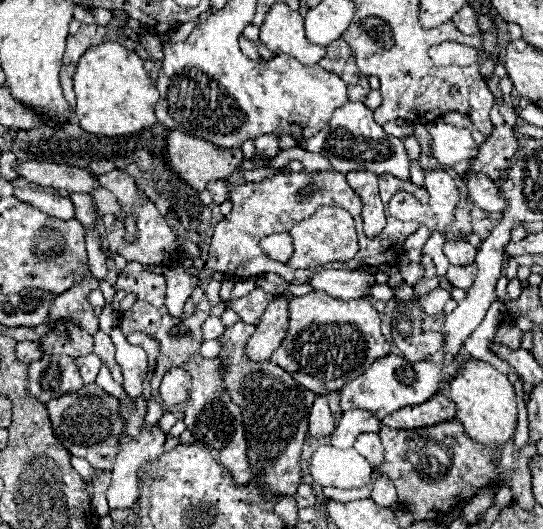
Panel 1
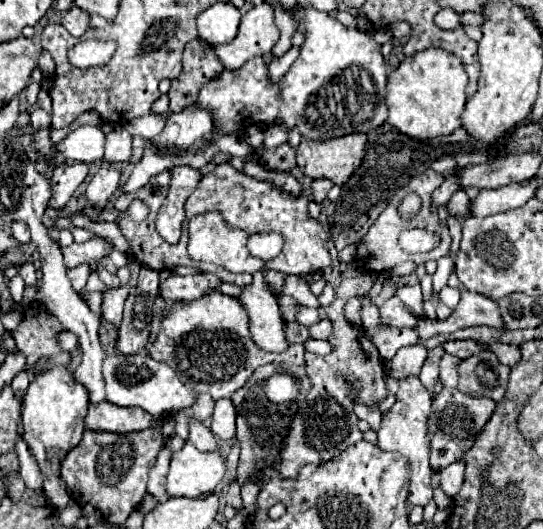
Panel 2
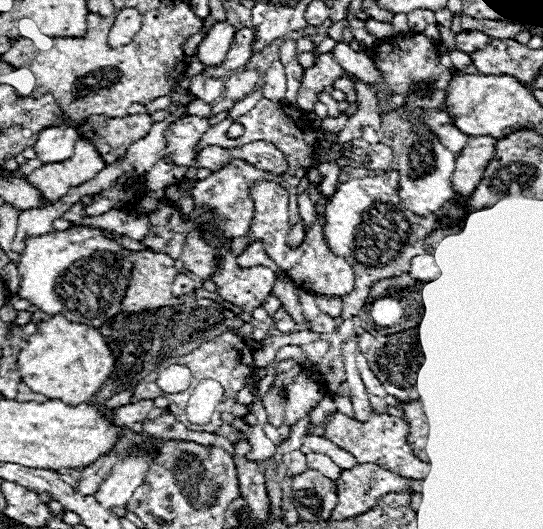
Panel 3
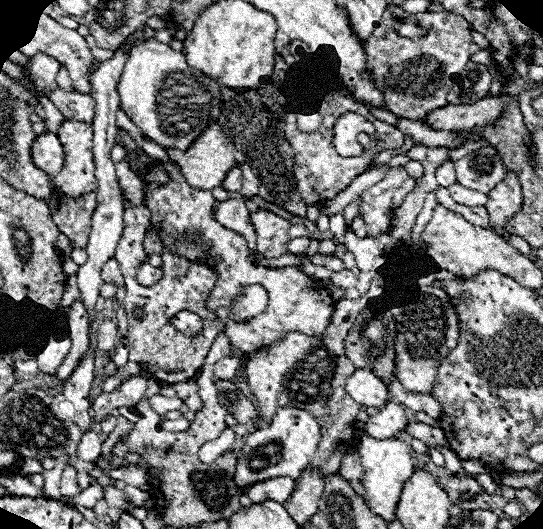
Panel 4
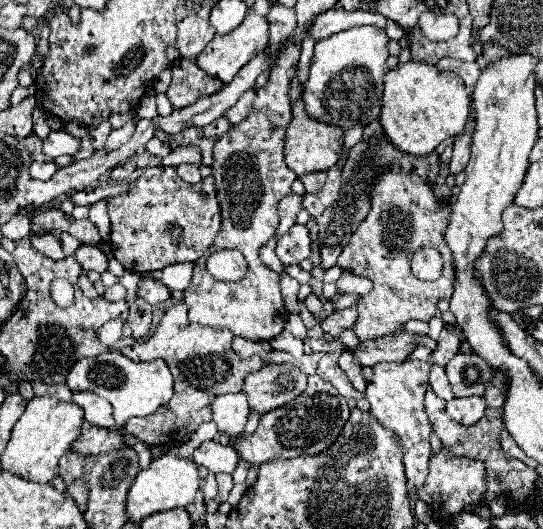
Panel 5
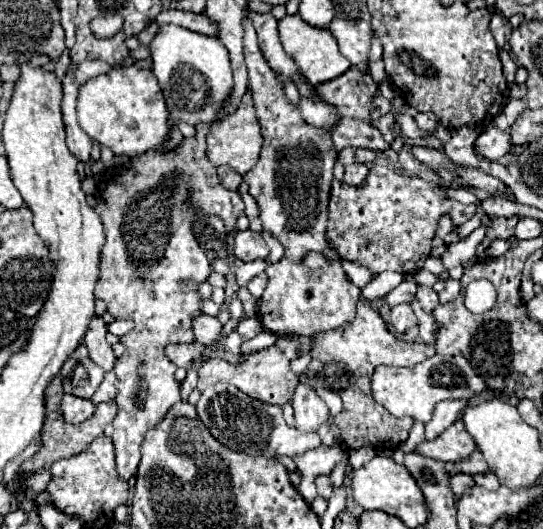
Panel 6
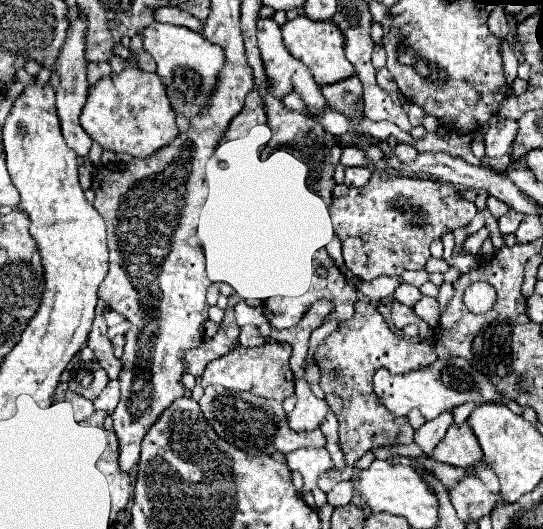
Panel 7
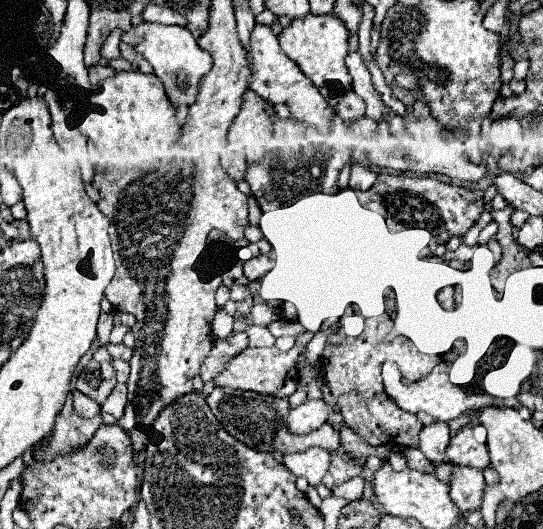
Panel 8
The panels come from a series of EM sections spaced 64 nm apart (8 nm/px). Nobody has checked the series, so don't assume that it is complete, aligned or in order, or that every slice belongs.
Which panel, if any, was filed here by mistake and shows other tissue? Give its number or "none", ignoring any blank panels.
none

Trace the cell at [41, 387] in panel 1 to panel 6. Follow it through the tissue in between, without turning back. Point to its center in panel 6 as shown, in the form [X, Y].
[79, 376]

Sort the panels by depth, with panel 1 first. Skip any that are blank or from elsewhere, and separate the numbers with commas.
1, 2, 3, 4, 5, 6, 7, 8

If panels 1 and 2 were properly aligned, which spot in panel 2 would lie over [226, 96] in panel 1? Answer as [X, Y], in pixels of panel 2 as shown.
[316, 96]

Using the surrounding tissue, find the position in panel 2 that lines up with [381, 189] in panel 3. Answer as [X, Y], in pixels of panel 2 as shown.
[165, 345]

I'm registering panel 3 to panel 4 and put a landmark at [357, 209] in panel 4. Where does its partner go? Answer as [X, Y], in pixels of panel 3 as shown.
[275, 367]

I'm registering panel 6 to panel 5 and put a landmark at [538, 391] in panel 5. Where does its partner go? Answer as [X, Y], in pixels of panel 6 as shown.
[4, 391]

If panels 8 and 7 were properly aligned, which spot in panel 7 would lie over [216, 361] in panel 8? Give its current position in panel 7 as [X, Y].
[211, 362]

